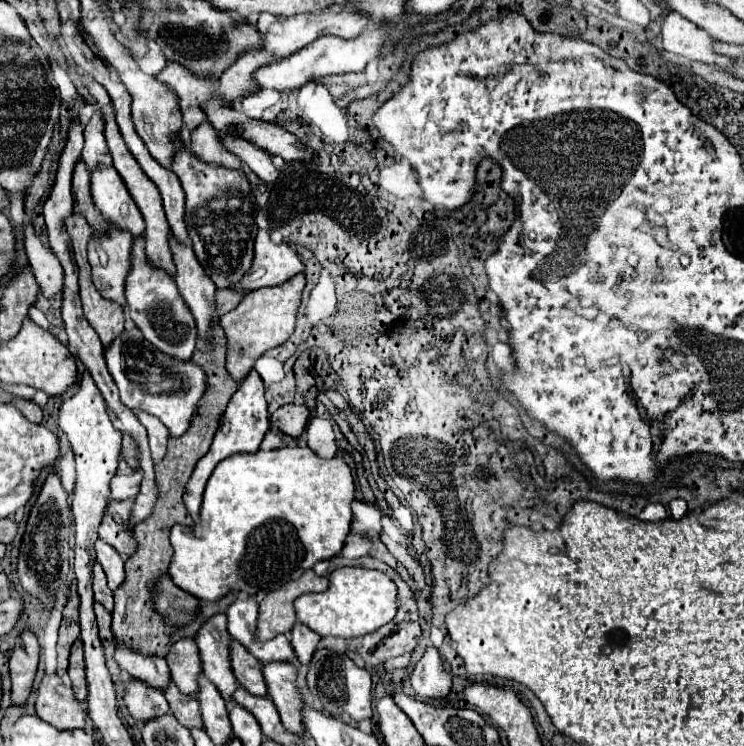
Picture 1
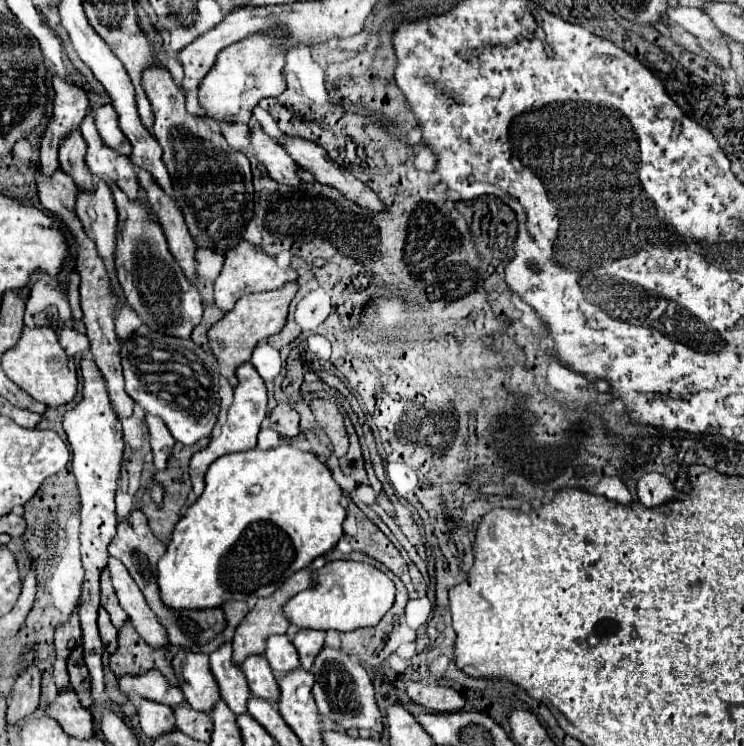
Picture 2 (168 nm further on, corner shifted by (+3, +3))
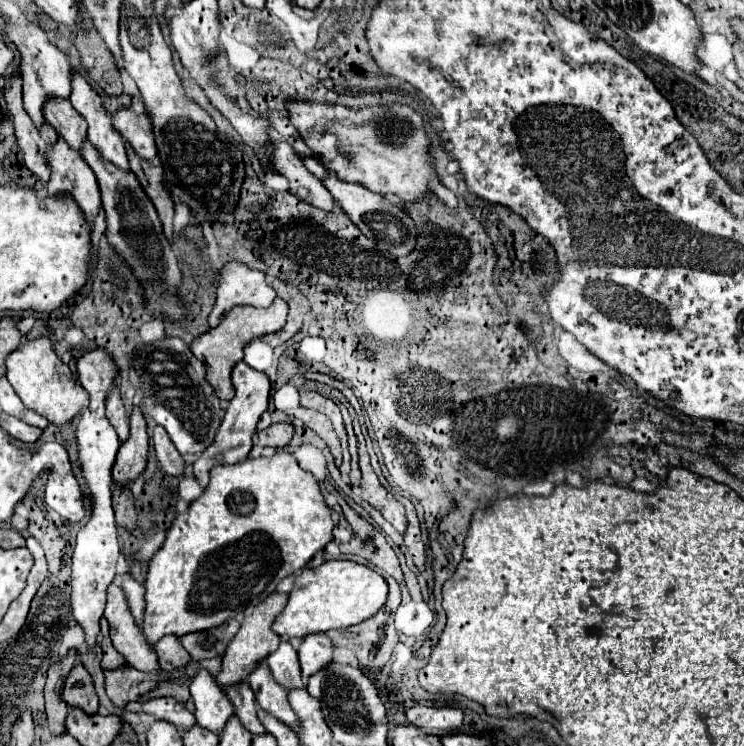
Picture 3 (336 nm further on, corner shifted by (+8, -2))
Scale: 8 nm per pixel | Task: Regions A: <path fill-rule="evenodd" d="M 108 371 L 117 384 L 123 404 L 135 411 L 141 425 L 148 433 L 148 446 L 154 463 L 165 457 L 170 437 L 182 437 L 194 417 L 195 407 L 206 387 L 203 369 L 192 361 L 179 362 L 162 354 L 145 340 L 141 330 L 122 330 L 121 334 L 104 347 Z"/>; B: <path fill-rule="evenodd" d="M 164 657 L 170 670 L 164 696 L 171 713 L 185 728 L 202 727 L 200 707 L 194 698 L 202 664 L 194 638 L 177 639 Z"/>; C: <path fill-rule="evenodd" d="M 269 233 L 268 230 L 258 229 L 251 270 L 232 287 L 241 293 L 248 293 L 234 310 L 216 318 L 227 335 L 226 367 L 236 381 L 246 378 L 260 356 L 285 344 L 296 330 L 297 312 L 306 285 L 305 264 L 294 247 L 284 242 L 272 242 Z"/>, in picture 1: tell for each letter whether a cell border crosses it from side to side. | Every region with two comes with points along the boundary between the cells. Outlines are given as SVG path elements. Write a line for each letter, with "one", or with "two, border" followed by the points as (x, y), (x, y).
A: two, border (135, 411), (147, 411), (154, 415), (167, 428), (170, 436)
B: two, border (170, 679), (184, 693), (193, 697)
C: two, border (303, 273), (296, 273), (278, 285), (259, 287), (248, 292)

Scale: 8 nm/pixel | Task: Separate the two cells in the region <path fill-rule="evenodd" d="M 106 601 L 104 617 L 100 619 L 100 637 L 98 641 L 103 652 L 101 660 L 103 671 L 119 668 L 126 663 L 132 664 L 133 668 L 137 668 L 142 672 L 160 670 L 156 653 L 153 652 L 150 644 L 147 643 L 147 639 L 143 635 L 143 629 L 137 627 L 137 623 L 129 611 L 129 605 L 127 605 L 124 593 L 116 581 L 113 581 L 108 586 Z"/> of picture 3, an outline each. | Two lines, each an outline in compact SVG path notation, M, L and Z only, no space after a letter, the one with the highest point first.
M113 581L107 588L104 617L108 622L113 647L126 663L142 672L160 670L156 653L147 643L143 629L137 627L120 585Z
M101 617L100 619L100 637L98 643L103 652L101 660L101 668L103 671L113 670L126 664L126 660L123 659L123 656L113 647L108 622L105 617Z

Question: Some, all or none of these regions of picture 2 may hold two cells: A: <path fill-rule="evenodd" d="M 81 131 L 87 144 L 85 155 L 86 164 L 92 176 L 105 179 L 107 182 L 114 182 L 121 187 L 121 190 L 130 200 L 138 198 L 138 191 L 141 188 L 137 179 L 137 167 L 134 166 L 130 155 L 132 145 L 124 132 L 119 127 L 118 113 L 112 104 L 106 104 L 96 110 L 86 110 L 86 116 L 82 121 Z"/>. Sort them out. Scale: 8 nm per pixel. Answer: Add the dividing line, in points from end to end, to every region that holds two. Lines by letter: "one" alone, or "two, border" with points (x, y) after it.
A: two, border (92, 111), (94, 124), (101, 138), (109, 146), (128, 156)

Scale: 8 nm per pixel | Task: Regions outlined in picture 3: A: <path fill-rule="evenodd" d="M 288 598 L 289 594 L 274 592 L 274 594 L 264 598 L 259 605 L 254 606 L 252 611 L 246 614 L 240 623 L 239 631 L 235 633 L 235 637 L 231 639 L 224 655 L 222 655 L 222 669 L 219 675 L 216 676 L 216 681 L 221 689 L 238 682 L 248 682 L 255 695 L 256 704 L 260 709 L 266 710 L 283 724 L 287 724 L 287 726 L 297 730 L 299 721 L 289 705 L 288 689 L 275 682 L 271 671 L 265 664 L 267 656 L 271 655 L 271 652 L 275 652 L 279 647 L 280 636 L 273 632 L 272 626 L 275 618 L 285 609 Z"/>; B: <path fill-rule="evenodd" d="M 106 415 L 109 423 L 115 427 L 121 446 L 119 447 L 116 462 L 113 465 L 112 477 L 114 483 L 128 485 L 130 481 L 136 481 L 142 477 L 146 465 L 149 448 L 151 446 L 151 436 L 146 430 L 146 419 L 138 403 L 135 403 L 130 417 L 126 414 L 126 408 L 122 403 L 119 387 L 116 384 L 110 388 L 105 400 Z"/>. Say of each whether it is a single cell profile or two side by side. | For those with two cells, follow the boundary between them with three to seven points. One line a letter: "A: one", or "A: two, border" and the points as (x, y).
A: two, border (264, 662), (262, 661), (250, 673), (247, 680)
B: two, border (130, 417), (128, 420), (128, 436), (121, 443)

